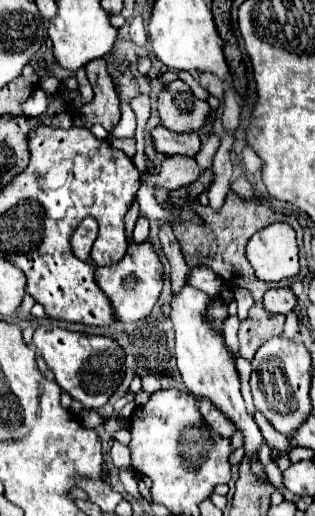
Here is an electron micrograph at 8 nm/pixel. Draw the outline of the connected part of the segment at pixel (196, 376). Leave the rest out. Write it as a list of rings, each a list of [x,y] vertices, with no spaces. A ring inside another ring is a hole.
[[[184,285],[182,291],[174,295],[172,299],[172,323],[176,329],[178,371],[190,395],[206,397],[220,413],[224,413],[234,423],[236,431],[244,435],[244,445],[242,445],[244,455],[248,459],[258,459],[262,433],[256,421],[252,419],[252,415],[248,415],[246,411],[246,405],[240,393],[240,379],[236,373],[236,365],[232,355],[228,353],[224,337],[216,335],[216,331],[212,331],[212,325],[206,323],[204,319],[204,311],[208,311],[208,303],[212,303],[212,299],[204,291],[198,291],[190,285]]]

